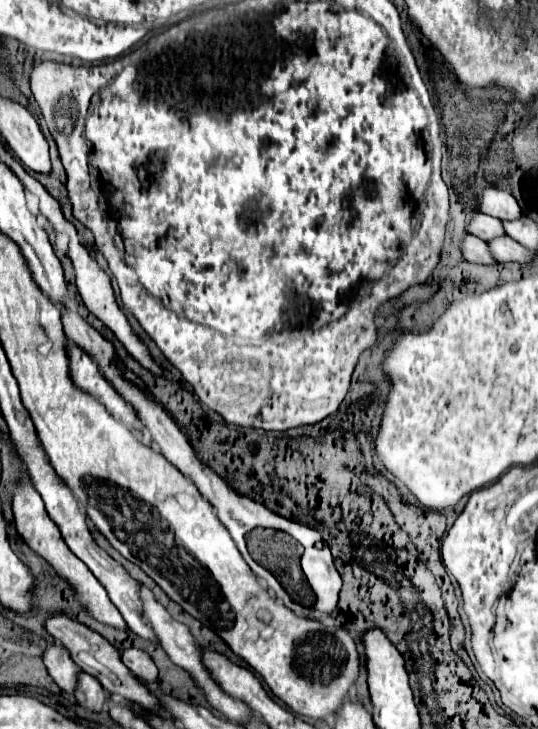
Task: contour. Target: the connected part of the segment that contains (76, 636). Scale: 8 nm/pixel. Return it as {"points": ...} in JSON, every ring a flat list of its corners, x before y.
{"points":[[49,614,45,618,45,630,61,644,65,644,65,648,69,648,73,662,79,668,85,668,85,672,93,672,93,676,97,676,97,680,101,680,101,684,111,692,111,694,119,694,125,700,137,700,137,704,141,704,143,708,153,708,157,712,159,704,157,698,153,694,147,692,147,688,125,668,125,664,121,662,121,654,115,650,113,644,109,644,101,634,89,630,87,626,71,620,67,614]]}

